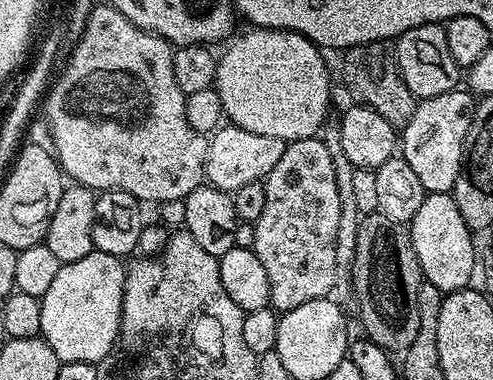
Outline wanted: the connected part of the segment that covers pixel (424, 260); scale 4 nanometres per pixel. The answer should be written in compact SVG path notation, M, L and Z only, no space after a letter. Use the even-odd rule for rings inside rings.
M452 192L427 193L418 214L414 214L410 231L420 271L427 283L444 294L468 287L470 269L474 267L473 229L462 218L462 210L458 210L458 202Z

